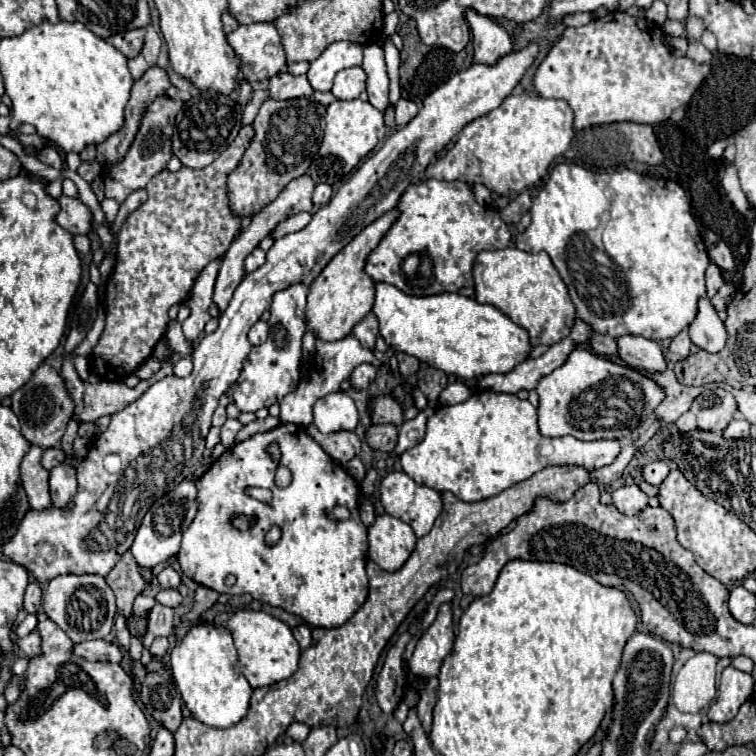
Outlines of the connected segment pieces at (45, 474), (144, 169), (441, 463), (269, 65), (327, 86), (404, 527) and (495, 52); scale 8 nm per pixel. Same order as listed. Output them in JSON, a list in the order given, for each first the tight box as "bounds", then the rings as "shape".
[{"bounds":[21,447,51,511],"shape":[[[31,447],[29,453],[23,457],[21,463],[21,479],[23,489],[27,493],[29,505],[35,511],[41,511],[43,507],[51,505],[49,499],[49,471],[41,465],[41,447]]]},{"bounds":[103,95,183,203],"shape":[[[165,95],[157,97],[149,105],[149,109],[147,109],[147,113],[145,113],[145,117],[141,121],[139,133],[137,133],[129,153],[125,155],[123,161],[113,165],[105,173],[105,179],[103,179],[105,181],[105,197],[115,199],[117,203],[123,203],[133,191],[143,189],[153,175],[157,175],[159,171],[163,171],[167,167],[167,163],[169,163],[169,159],[173,155],[171,153],[171,135],[173,135],[175,115],[179,113],[181,107],[183,107],[183,101],[173,101],[173,99],[165,97]]]},{"bounds":[401,391,621,501],"shape":[[[475,391],[467,401],[463,403],[457,403],[457,405],[445,405],[445,407],[439,407],[435,411],[435,415],[431,415],[427,419],[427,433],[423,437],[421,443],[417,443],[413,449],[405,451],[403,453],[403,459],[401,459],[401,467],[403,471],[413,477],[417,483],[421,485],[427,485],[427,487],[433,487],[437,491],[451,491],[457,499],[461,501],[483,501],[483,499],[489,499],[493,495],[499,495],[501,491],[509,489],[511,485],[519,483],[519,481],[525,481],[529,479],[533,473],[541,471],[543,467],[549,467],[549,465],[577,465],[577,467],[583,467],[583,469],[597,469],[597,467],[605,467],[605,465],[611,465],[621,453],[621,439],[595,439],[595,441],[581,441],[581,439],[575,439],[575,437],[543,437],[537,429],[537,413],[535,413],[535,407],[527,401],[527,399],[519,399],[517,395],[503,395],[503,393],[495,393],[495,391]]]},{"bounds":[227,23,285,83],"shape":[[[273,23],[239,25],[227,41],[241,57],[241,71],[249,83],[267,81],[285,67],[285,51]]]},{"bounds":[307,41,363,93],"shape":[[[337,41],[331,43],[319,59],[315,59],[307,71],[307,79],[315,91],[327,93],[333,87],[333,77],[337,71],[361,65],[363,61],[363,47],[351,41]]]},{"bounds":[369,515,415,571],"shape":[[[377,515],[369,533],[369,559],[385,571],[397,571],[415,547],[413,529],[393,515]]]},{"bounds":[469,13,511,65],"shape":[[[473,13],[469,17],[471,33],[473,33],[473,63],[495,65],[503,55],[511,53],[511,37],[509,33],[491,21],[485,15]]]}]

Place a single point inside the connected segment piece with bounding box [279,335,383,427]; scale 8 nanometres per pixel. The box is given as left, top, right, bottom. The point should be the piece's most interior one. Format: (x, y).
(332, 364)

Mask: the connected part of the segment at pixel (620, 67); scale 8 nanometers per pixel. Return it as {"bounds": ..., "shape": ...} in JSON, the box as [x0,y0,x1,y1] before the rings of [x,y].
{"bounds":[533,11,709,129],"shape":[[[625,11],[607,13],[589,21],[583,27],[567,27],[563,35],[553,43],[545,59],[539,63],[533,87],[541,97],[563,99],[573,109],[573,127],[585,129],[591,125],[615,123],[615,121],[633,121],[633,123],[647,123],[657,125],[671,117],[671,113],[687,105],[707,77],[709,65],[697,65],[687,57],[673,57],[669,47],[665,45],[661,27],[649,23],[647,19],[637,19],[627,15]]]}

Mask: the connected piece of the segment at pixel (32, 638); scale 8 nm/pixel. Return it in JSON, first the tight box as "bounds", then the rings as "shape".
{"bounds":[11,631,41,657],"shape":[[[31,631],[25,639],[19,639],[17,633],[11,633],[11,639],[19,645],[19,649],[29,655],[29,657],[35,657],[35,655],[41,655],[41,637],[37,631]]]}

